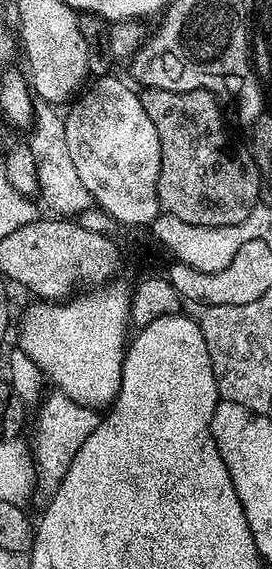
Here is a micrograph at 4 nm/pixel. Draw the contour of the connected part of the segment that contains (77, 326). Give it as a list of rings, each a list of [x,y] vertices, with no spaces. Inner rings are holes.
[[[111,282],[106,286],[84,291],[84,296],[76,295],[74,298],[68,299],[66,302],[35,302],[35,305],[24,314],[23,325],[19,328],[19,344],[23,347],[22,355],[26,357],[26,359],[34,362],[35,365],[39,367],[40,373],[42,373],[46,379],[48,376],[48,378],[55,383],[52,385],[54,385],[58,391],[64,392],[69,398],[73,398],[73,400],[81,405],[82,408],[103,410],[114,404],[115,399],[119,397],[123,374],[123,353],[125,351],[125,345],[129,340],[129,331],[127,332],[127,328],[129,329],[129,325],[131,324],[131,292],[125,285],[119,283],[120,282]]]

